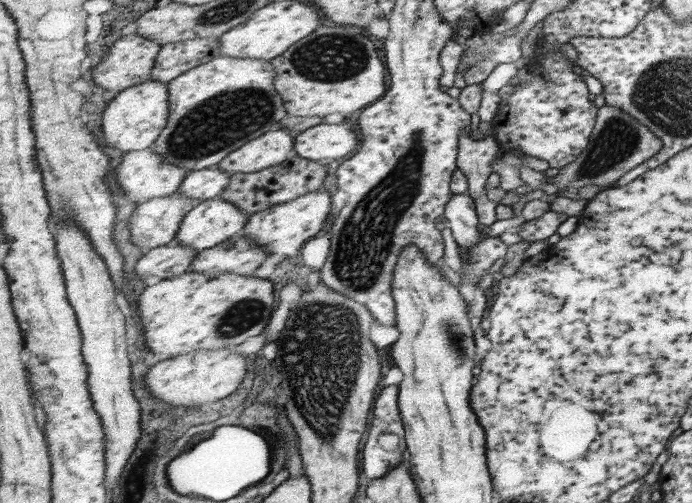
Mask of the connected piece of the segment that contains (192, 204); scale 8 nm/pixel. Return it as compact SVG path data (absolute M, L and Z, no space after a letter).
M175 192L166 198L153 198L137 205L129 218L130 239L140 247L143 255L175 240L181 223L202 201Z

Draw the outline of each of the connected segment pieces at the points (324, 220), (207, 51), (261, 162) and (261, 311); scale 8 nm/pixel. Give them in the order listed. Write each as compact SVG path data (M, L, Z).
M324 188L309 192L291 202L272 205L264 212L251 216L244 232L263 246L270 254L285 255L286 259L295 258L313 236L317 236L328 224L331 215L331 194Z
M199 37L169 43L161 48L151 78L169 83L192 68L222 55L221 41L215 37Z
M291 130L269 131L229 154L219 167L231 175L259 172L285 162L295 149L295 142Z
M189 270L175 278L157 280L148 284L137 301L135 312L141 319L145 344L152 354L161 354L161 360L195 351L221 349L243 344L251 336L259 336L267 330L277 302L275 302L275 284L265 278L237 273L223 273L213 276L209 273Z

